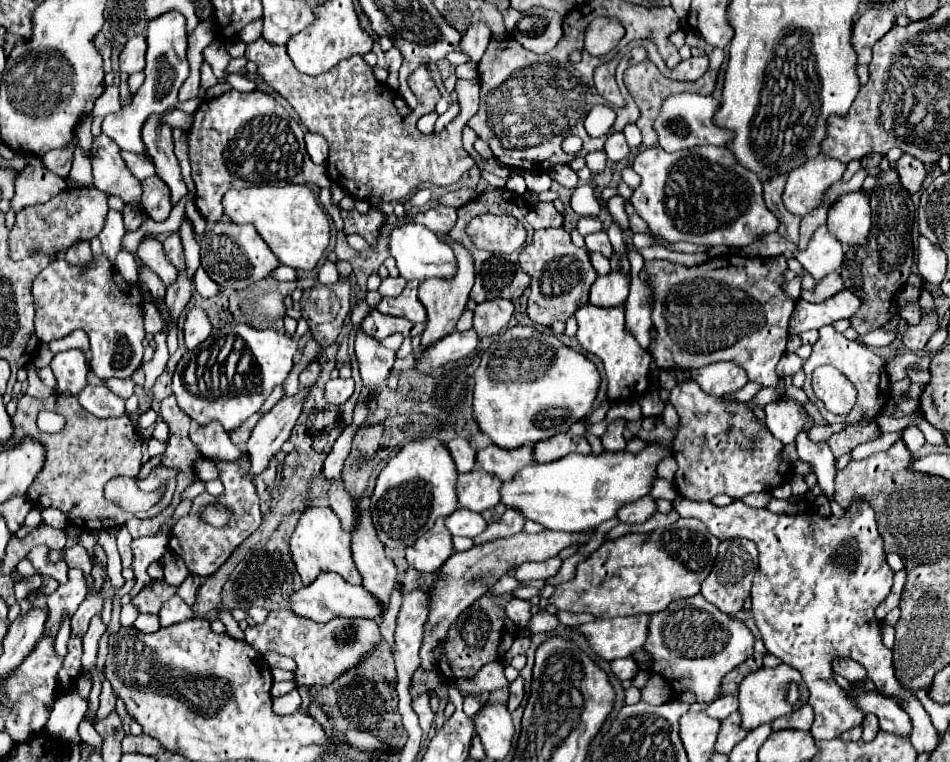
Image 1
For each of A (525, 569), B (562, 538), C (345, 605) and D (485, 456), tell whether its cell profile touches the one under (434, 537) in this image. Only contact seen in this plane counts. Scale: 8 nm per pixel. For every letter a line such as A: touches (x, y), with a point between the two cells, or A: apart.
A: apart
B: touches (446, 561)
C: apart
D: apart

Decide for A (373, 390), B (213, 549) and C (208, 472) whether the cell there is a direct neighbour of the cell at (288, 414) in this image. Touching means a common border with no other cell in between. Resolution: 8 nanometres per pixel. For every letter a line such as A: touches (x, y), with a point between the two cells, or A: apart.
A: apart
B: touches (249, 472)
C: apart

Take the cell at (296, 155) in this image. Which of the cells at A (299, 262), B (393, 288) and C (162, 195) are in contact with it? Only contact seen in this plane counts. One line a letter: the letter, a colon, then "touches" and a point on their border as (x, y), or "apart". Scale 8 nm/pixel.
A: touches (263, 185)
B: apart
C: apart

